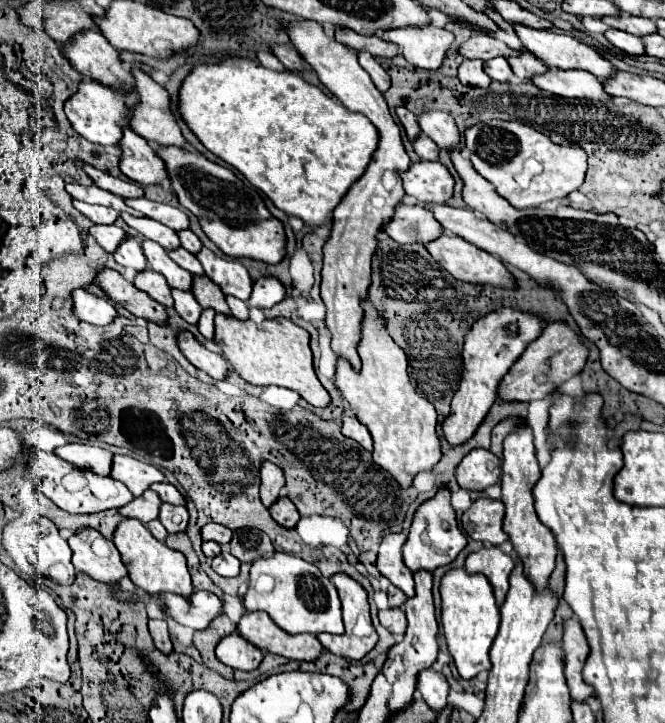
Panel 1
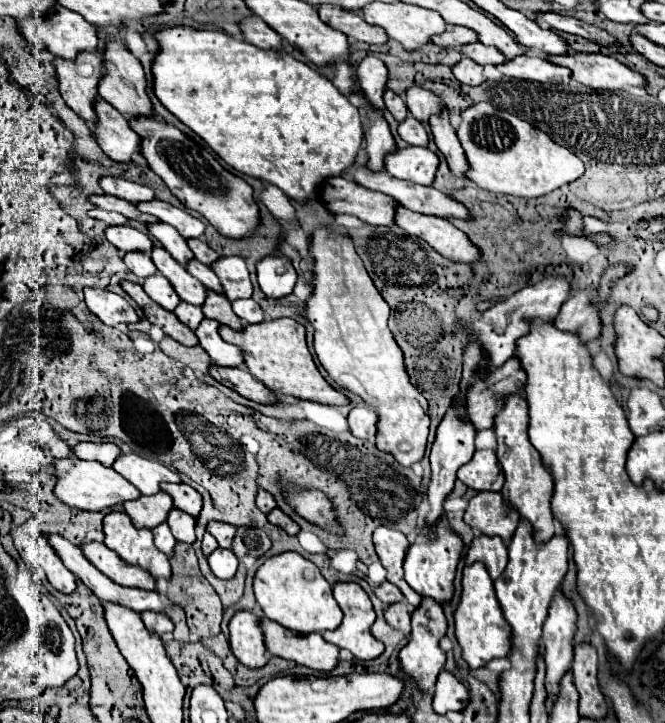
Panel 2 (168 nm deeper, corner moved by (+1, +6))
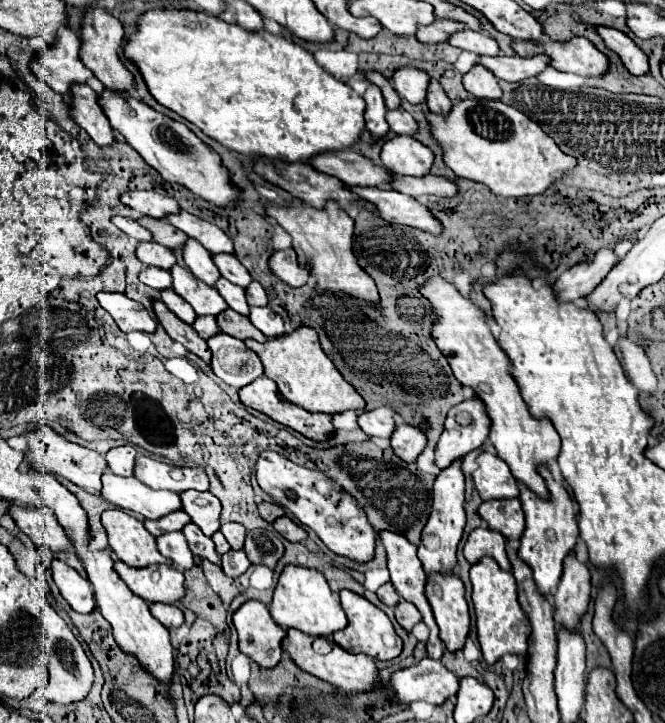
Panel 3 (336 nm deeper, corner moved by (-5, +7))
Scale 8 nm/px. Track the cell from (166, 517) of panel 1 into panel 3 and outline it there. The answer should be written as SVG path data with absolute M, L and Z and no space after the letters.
M194 522L186 524L182 532L184 532L184 536L186 536L186 540L188 540L188 544L190 544L190 548L192 548L192 552L194 552L196 556L200 556L202 560L210 560L210 562L216 564L216 566L222 564L218 552L214 550L212 538L204 536L204 534L200 532L200 528L198 528Z

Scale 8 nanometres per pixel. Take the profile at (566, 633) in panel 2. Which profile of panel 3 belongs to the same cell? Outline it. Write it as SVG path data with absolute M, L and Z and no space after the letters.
M572 552L572 556L564 560L564 574L554 594L554 620L564 628L576 628L578 618L588 608L590 590L590 570L584 562L578 562L578 558Z

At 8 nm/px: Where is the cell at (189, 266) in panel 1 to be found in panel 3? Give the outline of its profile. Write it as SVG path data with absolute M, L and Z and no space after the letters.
M220 278L220 280L216 282L216 290L220 292L220 296L226 300L226 304L228 304L232 310L236 310L236 312L242 314L242 316L248 316L248 308L250 308L250 306L248 306L248 302L246 302L244 288L240 288L240 286L228 282L226 278Z

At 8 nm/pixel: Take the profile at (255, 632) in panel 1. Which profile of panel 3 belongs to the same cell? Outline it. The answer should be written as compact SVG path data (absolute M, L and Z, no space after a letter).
M288 630L288 636L284 640L284 650L292 656L292 660L302 668L306 670L308 674L336 686L336 688L342 688L344 692L350 692L350 694L360 694L360 692L372 692L374 688L382 688L382 682L380 682L380 676L378 676L378 668L374 664L374 658L366 656L366 654L350 654L346 650L342 650L340 646L332 644L332 652L330 654L316 654L312 650L312 642L314 642L314 636L310 634L304 634L300 630Z

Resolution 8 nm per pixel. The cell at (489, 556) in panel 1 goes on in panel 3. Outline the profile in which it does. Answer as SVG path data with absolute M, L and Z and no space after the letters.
M476 528L468 534L464 544L464 556L470 564L476 564L482 556L492 556L500 564L502 570L510 570L510 560L506 556L506 538L490 528Z

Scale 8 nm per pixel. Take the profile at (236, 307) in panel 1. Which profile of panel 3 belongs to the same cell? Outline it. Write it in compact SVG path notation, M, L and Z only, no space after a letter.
M252 306L250 308L250 322L262 334L266 334L268 338L278 338L278 336L284 336L286 334L282 316L276 314L276 312L272 312L270 308L256 308L256 306Z

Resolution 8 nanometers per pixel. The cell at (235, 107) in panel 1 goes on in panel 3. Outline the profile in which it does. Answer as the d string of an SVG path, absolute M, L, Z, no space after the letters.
M172 6L170 8L152 8L136 20L136 30L126 40L124 56L140 70L140 74L148 86L148 92L156 98L158 104L176 112L184 120L192 122L194 126L198 126L204 134L208 134L222 146L226 146L238 154L244 154L244 156L258 154L258 156L266 156L266 158L278 158L282 162L306 162L320 152L350 148L364 130L364 108L366 108L364 98L360 94L356 94L348 84L344 84L342 80L328 74L322 66L318 66L314 56L308 50L304 50L300 44L294 44L292 40L288 40L282 34L270 34L266 30L248 32L248 30L240 28L238 24L224 22L218 16L208 16L206 12L194 12L194 10L186 10L186 8L172 8Z

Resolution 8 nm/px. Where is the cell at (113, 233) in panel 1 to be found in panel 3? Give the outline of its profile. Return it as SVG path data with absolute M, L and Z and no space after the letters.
M144 242L138 246L136 250L136 256L146 264L146 266L156 266L156 268L162 268L162 270L168 270L172 268L172 264L176 264L176 256L172 250L156 244L156 242Z

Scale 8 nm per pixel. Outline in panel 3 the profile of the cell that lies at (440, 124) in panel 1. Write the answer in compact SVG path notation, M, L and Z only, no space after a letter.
M400 66L392 74L392 84L398 96L408 100L410 104L420 104L426 100L428 80L430 76L424 70L418 70L414 66Z

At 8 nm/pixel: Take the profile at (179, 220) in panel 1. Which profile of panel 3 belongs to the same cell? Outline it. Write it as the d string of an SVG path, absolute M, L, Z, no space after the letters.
M188 212L172 214L168 216L168 222L182 230L186 236L198 240L210 254L234 254L232 240L212 222L206 222Z

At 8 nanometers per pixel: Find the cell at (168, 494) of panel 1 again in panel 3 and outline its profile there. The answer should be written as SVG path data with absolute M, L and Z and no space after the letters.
M188 490L182 492L182 504L184 504L184 512L192 518L192 522L198 524L198 528L206 534L212 536L214 532L220 530L222 522L220 522L220 500L210 494L210 492L196 492L196 490Z

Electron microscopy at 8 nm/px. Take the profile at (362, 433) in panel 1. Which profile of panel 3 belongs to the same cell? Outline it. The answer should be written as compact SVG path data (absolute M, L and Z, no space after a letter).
M376 408L372 412L362 412L358 416L358 424L368 436L390 438L392 432L396 430L394 416L396 416L394 408Z

